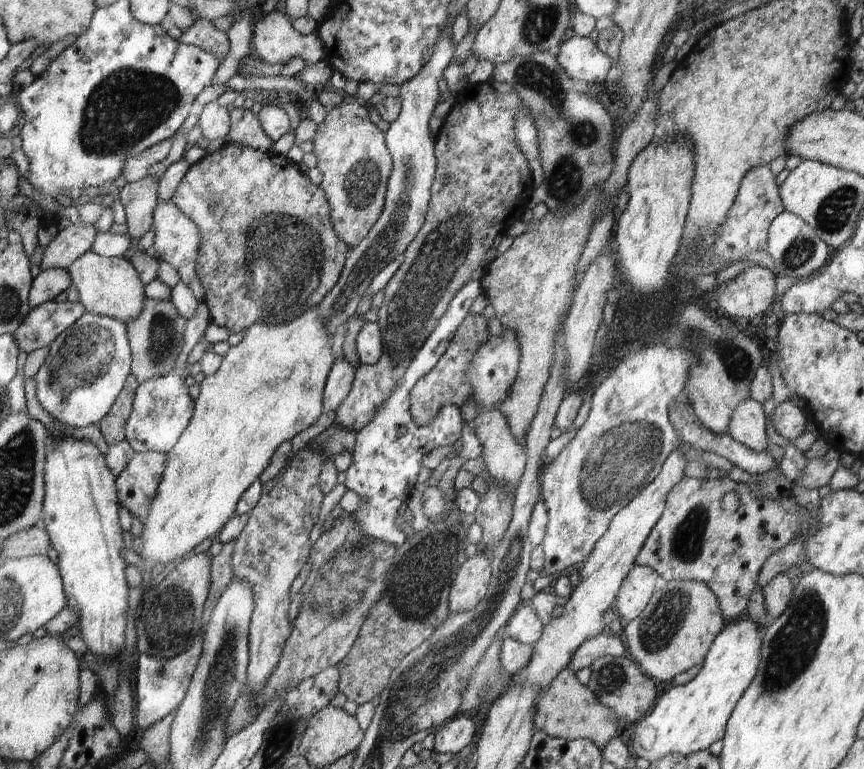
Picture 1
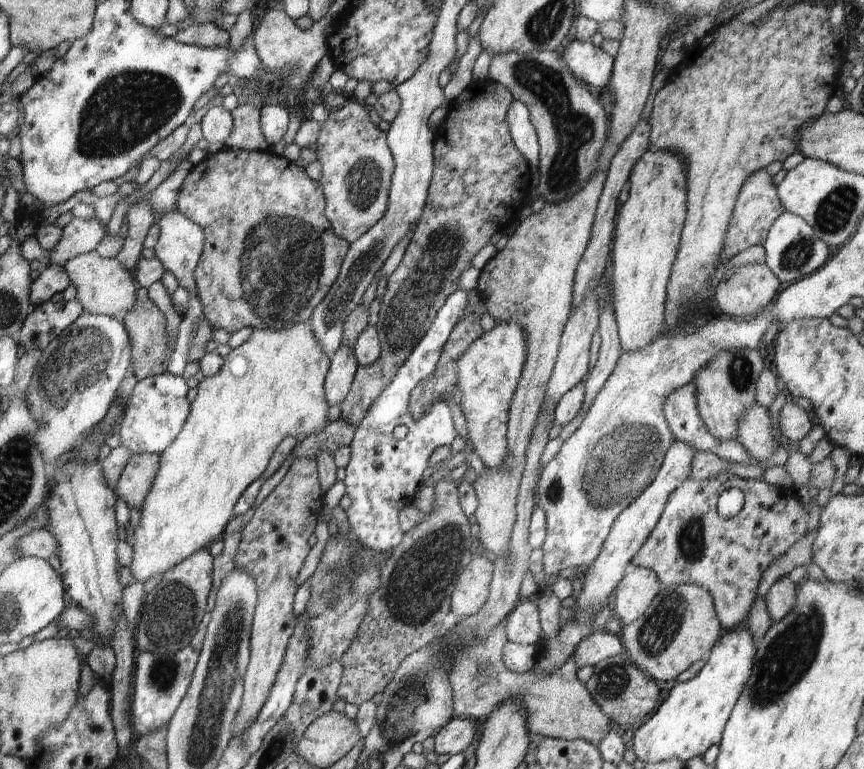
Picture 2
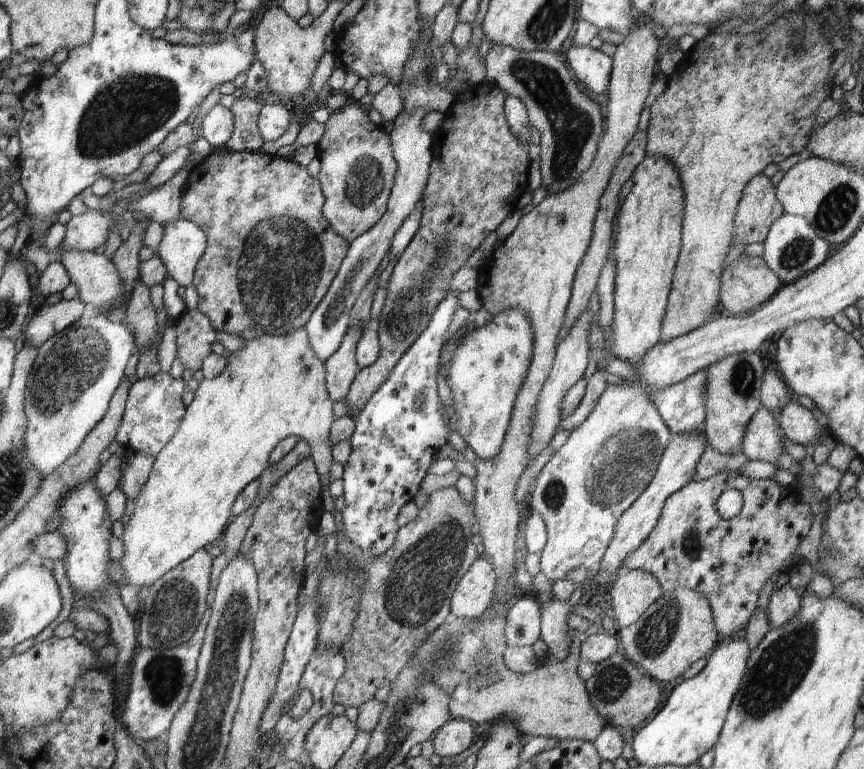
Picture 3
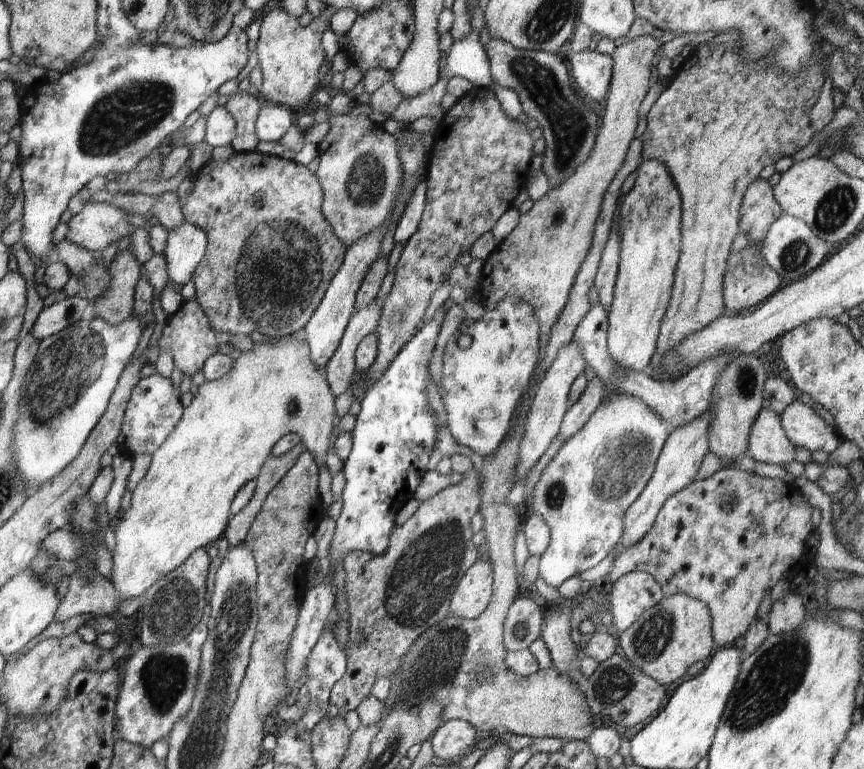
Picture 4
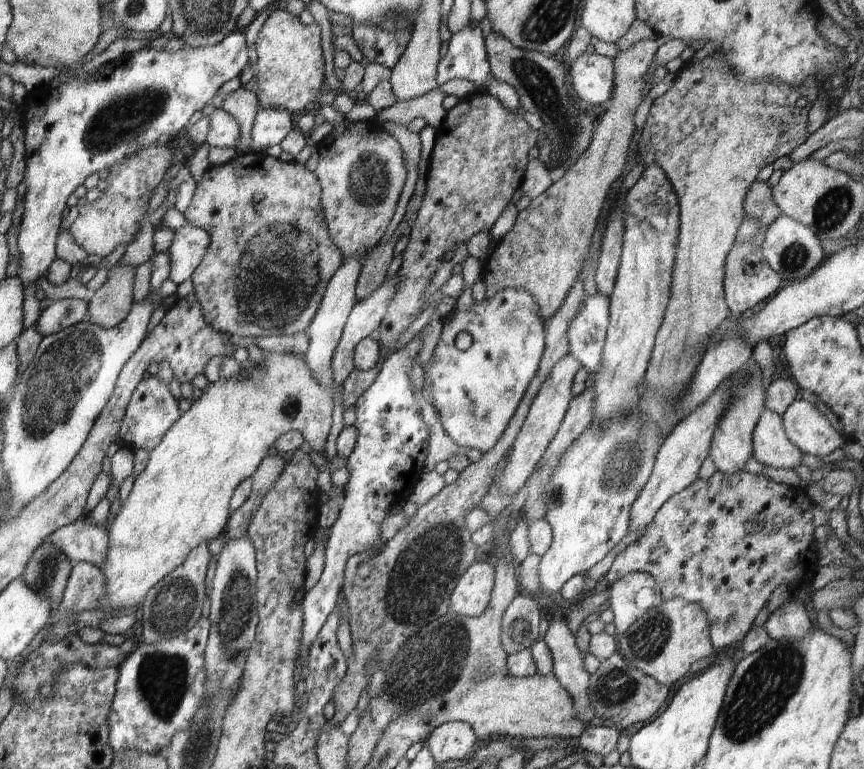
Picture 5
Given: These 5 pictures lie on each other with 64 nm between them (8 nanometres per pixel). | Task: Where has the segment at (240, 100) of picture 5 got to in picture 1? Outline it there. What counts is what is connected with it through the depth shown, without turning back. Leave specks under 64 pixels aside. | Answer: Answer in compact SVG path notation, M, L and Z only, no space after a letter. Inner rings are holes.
M243 107L230 110L229 114L232 126L225 137L225 144L242 144L254 150L262 150L264 153L271 151L274 142L264 134L256 114Z

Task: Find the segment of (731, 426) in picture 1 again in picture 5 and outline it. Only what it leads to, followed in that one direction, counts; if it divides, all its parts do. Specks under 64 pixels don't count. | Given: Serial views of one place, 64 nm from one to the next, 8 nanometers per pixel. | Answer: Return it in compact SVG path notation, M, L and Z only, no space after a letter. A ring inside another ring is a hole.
M764 408L752 435L754 458L765 466L796 468L802 462L803 452L787 437L783 418Z

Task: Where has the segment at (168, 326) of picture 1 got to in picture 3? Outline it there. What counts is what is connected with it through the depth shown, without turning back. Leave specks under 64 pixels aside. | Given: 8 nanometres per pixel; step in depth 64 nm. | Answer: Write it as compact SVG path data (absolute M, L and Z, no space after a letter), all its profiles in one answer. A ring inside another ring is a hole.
M142 280L136 281L125 310L124 321L132 330L136 349L140 352L140 360L135 369L137 379L161 373L158 352L152 348L152 344L156 342L156 336L158 336L158 320L156 320L155 306L150 300L150 288Z

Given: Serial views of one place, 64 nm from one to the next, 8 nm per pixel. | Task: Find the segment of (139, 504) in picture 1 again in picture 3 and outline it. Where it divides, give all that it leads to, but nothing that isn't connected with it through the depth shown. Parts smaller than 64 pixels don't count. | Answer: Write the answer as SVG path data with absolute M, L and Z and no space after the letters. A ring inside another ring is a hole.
M138 453L128 454L126 457L126 468L121 472L120 490L124 492L125 498L134 501L138 498L142 486L150 477L154 457Z

